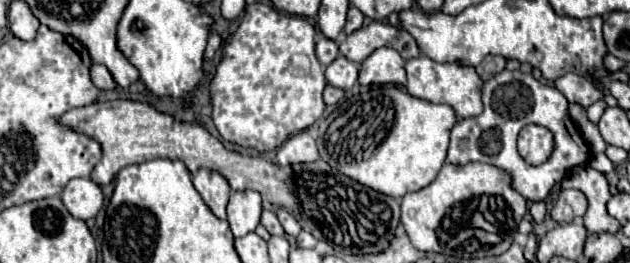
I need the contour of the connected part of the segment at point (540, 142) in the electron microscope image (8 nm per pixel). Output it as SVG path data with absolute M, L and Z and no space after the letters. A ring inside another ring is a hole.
M525 126L519 134L519 154L533 166L545 162L553 150L553 138L547 128Z

